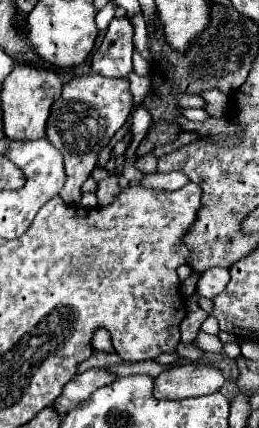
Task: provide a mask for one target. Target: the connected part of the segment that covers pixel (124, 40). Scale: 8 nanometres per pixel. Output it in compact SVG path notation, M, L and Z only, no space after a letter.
M115 17L109 23L109 29L101 45L91 57L91 71L105 77L127 79L129 73L133 71L131 51L133 51L133 27L125 17L123 19Z

